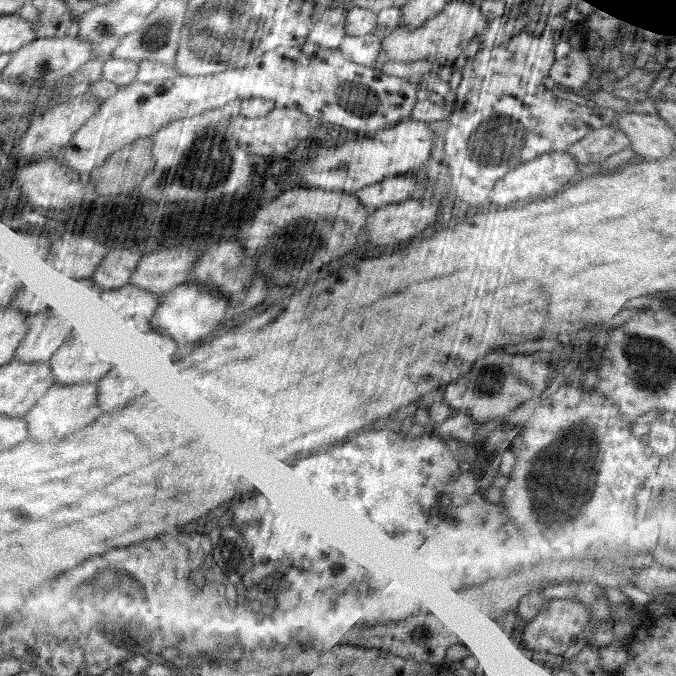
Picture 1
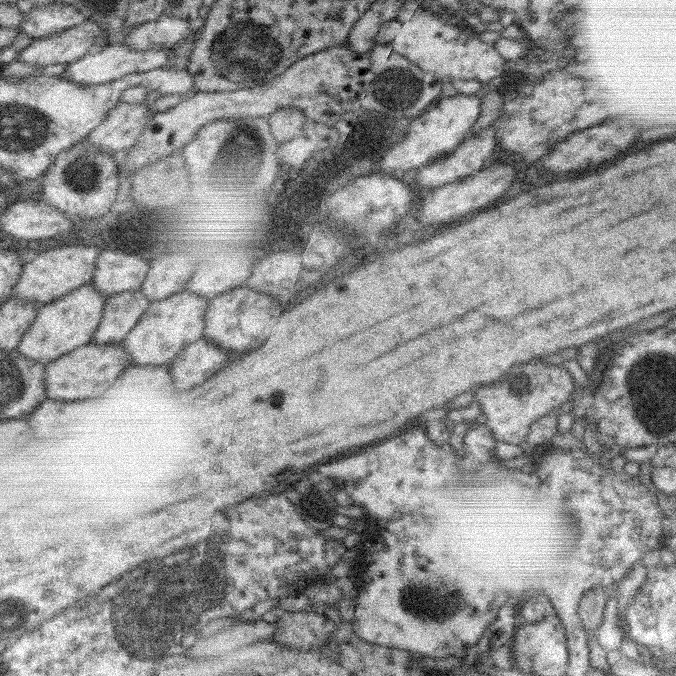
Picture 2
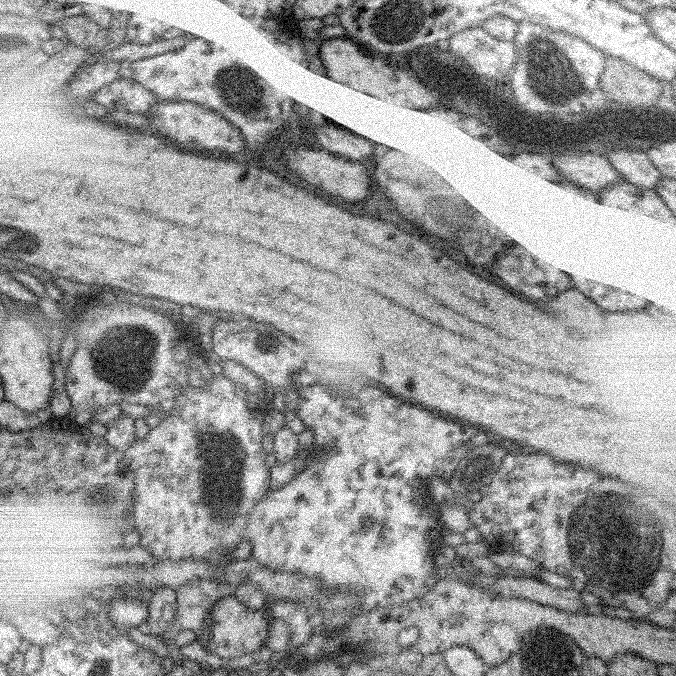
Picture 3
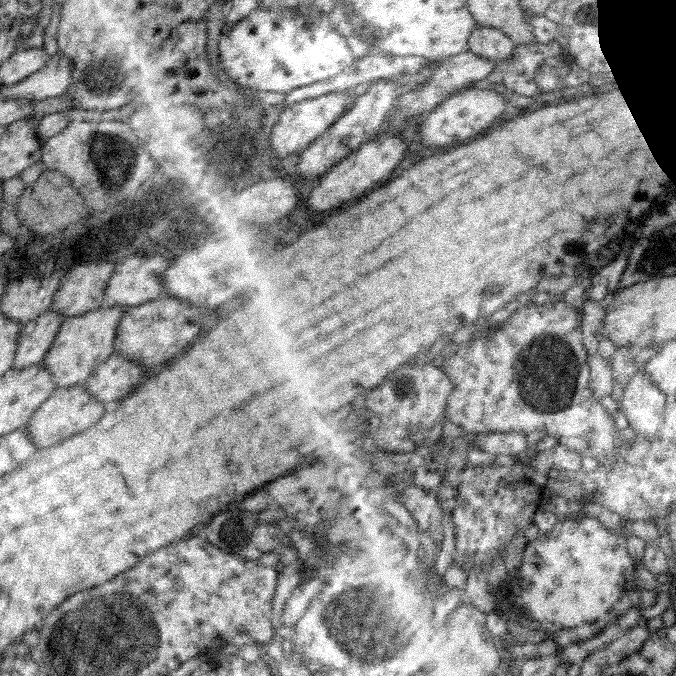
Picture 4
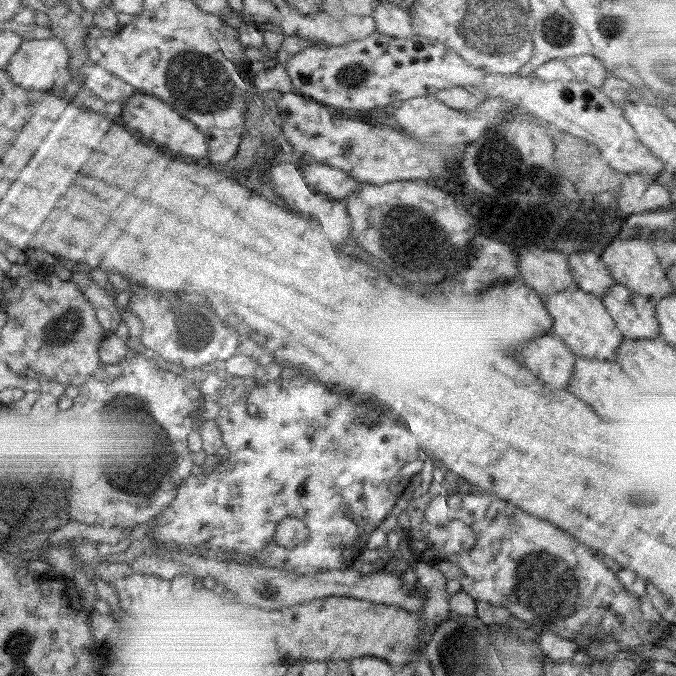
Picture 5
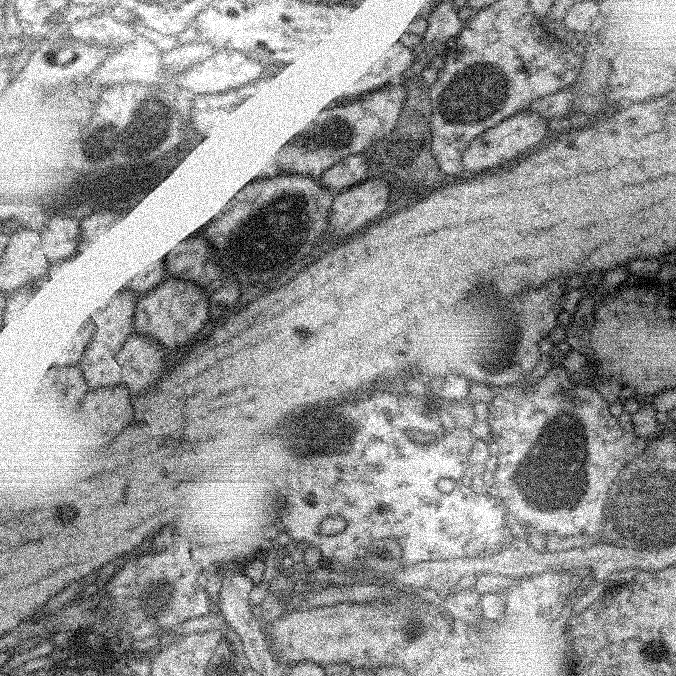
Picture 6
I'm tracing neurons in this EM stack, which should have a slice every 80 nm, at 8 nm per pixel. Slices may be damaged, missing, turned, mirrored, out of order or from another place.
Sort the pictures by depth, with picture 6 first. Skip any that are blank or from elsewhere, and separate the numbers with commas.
6, 5, 1, 3, 2, 4

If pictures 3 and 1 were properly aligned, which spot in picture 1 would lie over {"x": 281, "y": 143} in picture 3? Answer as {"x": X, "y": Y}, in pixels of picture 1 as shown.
{"x": 462, "y": 188}

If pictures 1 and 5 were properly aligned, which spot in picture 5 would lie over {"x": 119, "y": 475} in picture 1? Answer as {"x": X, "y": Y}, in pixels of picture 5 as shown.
{"x": 542, "y": 444}

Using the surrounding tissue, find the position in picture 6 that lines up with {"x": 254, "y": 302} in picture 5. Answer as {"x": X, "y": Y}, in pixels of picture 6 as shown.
{"x": 421, "y": 313}

